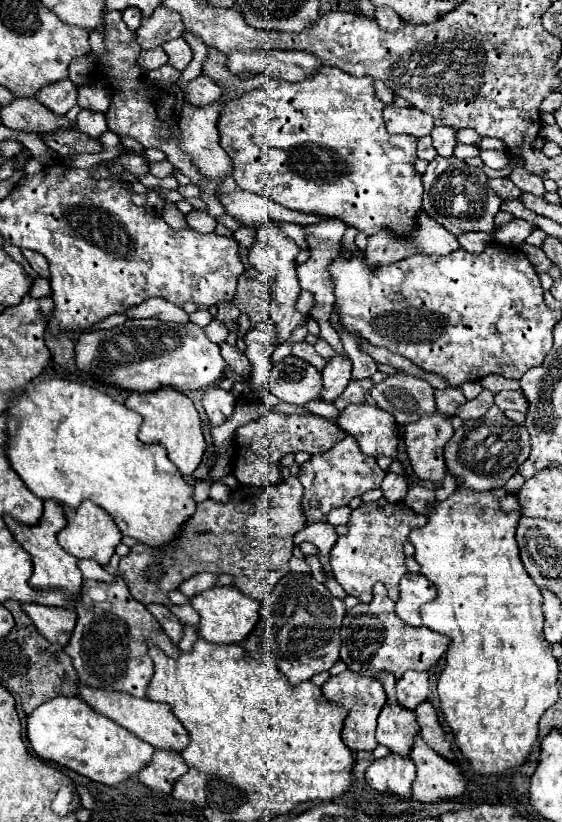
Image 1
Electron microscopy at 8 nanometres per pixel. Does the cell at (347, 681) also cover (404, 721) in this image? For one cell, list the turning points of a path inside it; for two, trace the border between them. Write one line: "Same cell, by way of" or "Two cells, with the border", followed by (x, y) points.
Two cells, with the border (375, 677), (376, 680), (381, 682), (386, 693), (386, 703), (378, 716), (375, 733), (379, 744)

